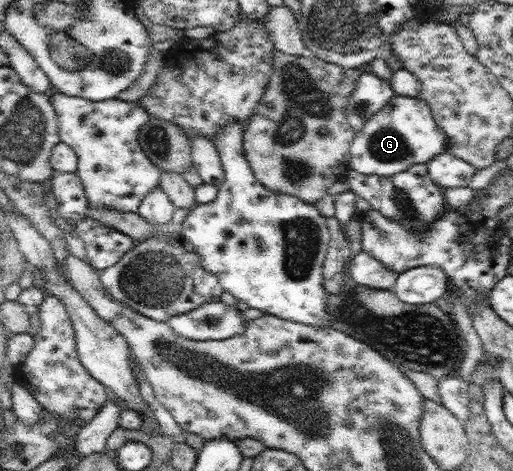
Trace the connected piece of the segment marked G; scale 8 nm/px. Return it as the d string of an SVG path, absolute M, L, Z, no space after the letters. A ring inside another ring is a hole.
M394 95L355 133L350 145L350 169L368 176L391 176L416 163L427 163L445 152L447 139L437 127L429 105L418 97Z

